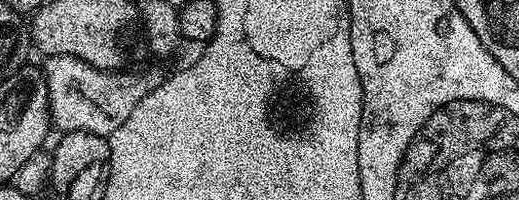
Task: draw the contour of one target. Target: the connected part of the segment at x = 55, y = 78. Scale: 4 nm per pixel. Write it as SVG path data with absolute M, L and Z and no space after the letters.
M51 56L45 63L50 118L53 127L62 134L91 132L97 136L110 137L120 126L124 126L128 114L136 110L136 102L140 102L140 98L144 98L150 89L164 79L164 72L158 68L148 69L145 80L142 76L133 76L130 70L105 72L75 56Z

